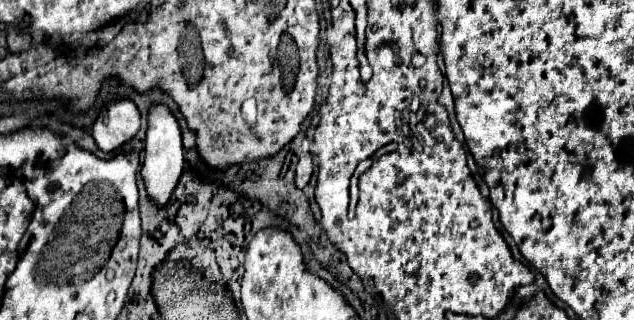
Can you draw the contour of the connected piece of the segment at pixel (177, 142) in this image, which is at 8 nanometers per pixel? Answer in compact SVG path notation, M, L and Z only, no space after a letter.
M153 106L149 110L149 128L145 138L145 162L141 166L141 176L145 180L147 196L157 204L157 208L165 208L171 200L171 194L183 174L183 144L181 144L181 130L167 106Z

